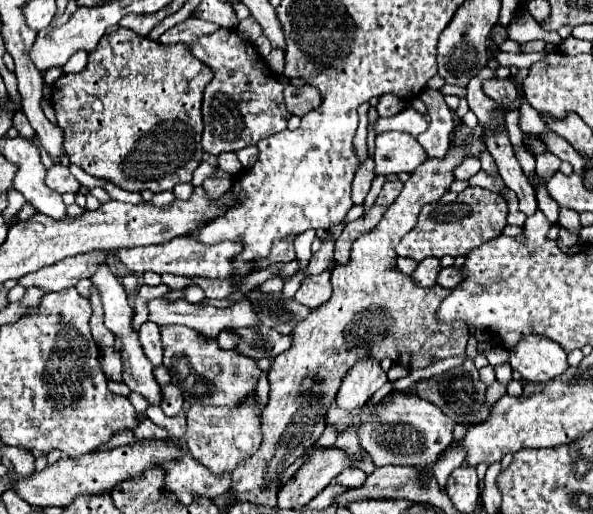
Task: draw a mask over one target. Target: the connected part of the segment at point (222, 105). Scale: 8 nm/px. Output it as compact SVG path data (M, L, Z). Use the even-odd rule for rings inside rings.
M217 29L215 33L203 35L201 39L197 39L191 45L191 53L193 53L193 57L199 57L199 61L203 61L213 71L213 79L205 87L203 107L201 107L203 123L205 123L203 149L207 153L219 155L225 151L239 151L243 147L257 145L261 139L265 139L273 133L279 133L287 127L291 113L287 111L285 101L283 101L283 85L279 83L277 75L267 67L265 59L259 57L259 53L251 41L241 39L235 29Z

